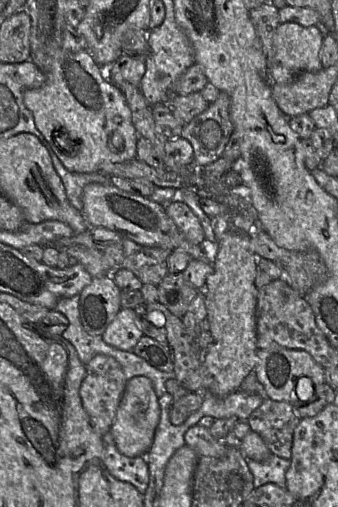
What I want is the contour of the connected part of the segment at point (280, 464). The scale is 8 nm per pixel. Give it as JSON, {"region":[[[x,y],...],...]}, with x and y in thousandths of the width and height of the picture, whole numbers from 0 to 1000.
{"region":[[[805,895],[778,909],[754,909],[725,901],[725,911],[749,937],[754,963],[790,953],[805,953],[828,963],[849,964],[843,937],[861,915],[855,905],[840,905]]]}

